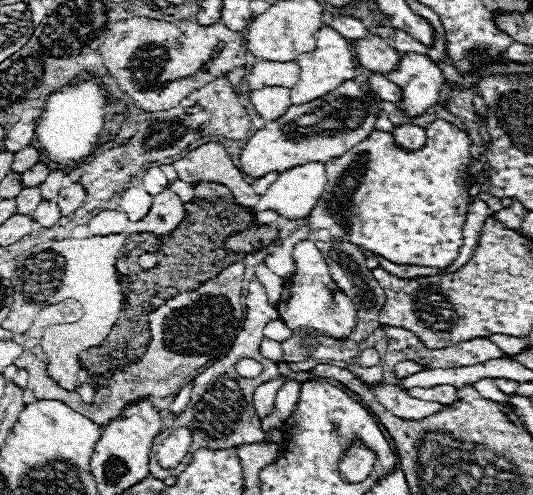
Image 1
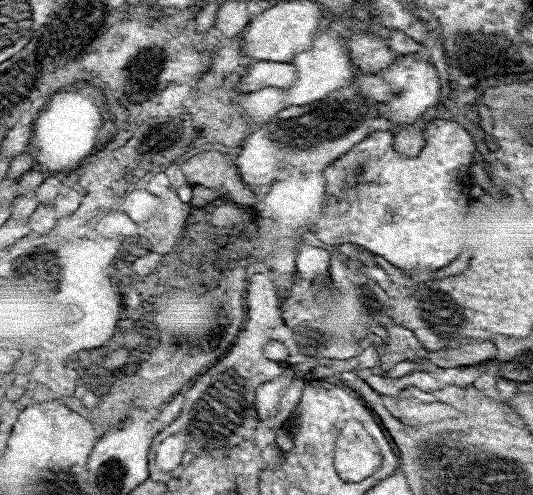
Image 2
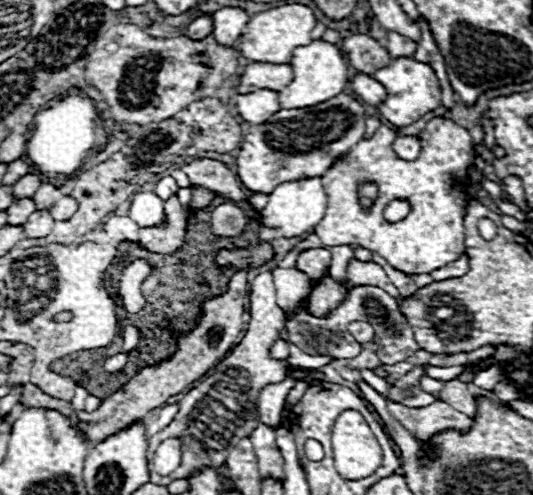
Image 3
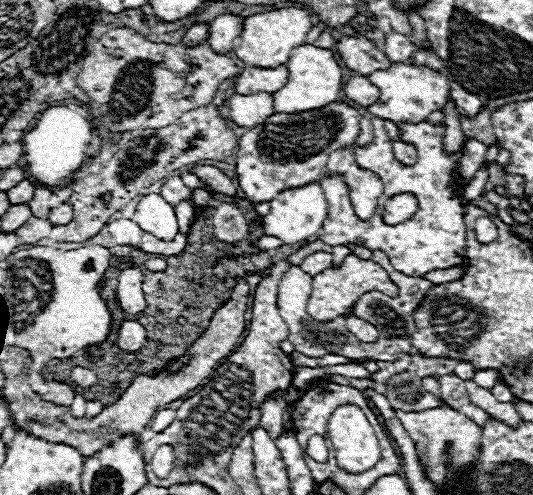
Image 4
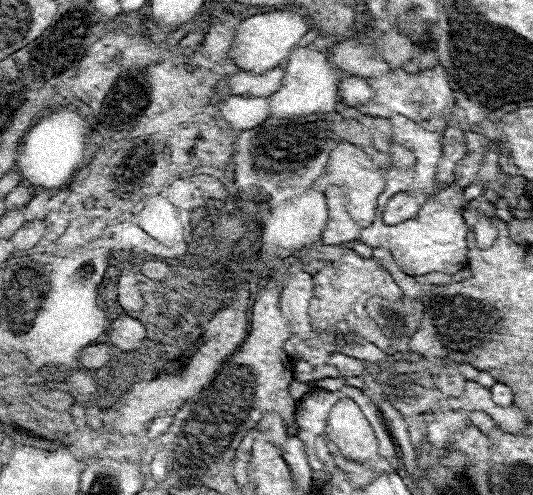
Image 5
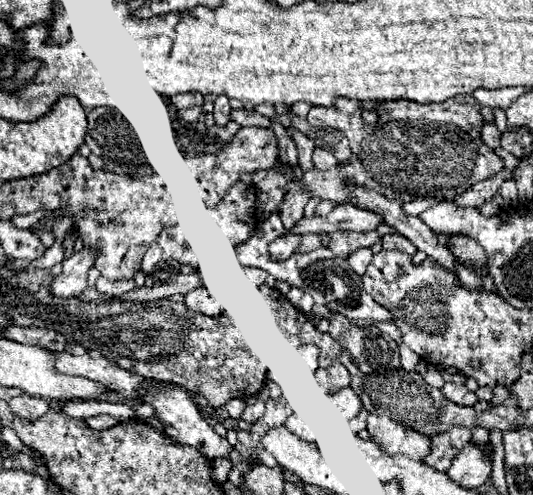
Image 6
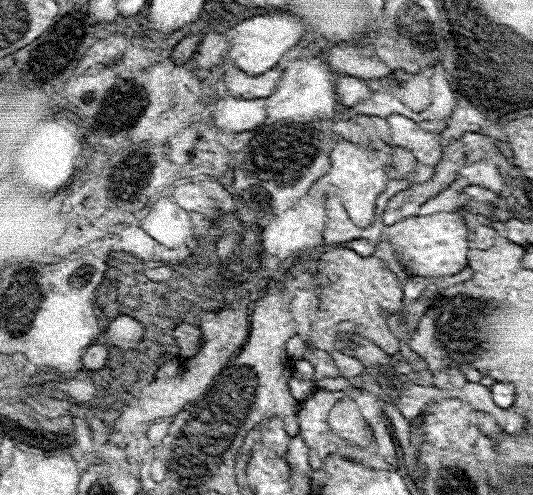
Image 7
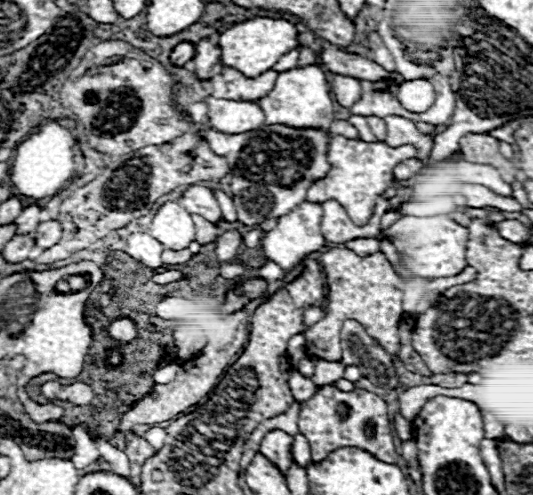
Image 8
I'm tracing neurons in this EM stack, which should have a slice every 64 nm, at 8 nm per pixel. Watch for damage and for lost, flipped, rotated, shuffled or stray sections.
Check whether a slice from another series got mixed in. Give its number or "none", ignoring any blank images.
6

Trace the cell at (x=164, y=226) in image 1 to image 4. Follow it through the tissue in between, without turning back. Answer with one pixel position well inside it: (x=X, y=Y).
(x=149, y=245)

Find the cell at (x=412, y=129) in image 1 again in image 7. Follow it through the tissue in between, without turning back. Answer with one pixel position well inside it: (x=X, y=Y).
(x=404, y=162)

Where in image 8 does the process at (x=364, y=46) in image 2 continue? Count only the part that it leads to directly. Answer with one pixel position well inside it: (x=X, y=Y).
(x=344, y=64)

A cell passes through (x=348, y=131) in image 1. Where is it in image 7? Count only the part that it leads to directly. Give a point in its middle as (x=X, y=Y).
(x=274, y=166)

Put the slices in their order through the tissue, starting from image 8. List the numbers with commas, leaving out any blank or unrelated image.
8, 7, 5, 4, 3, 2, 1

